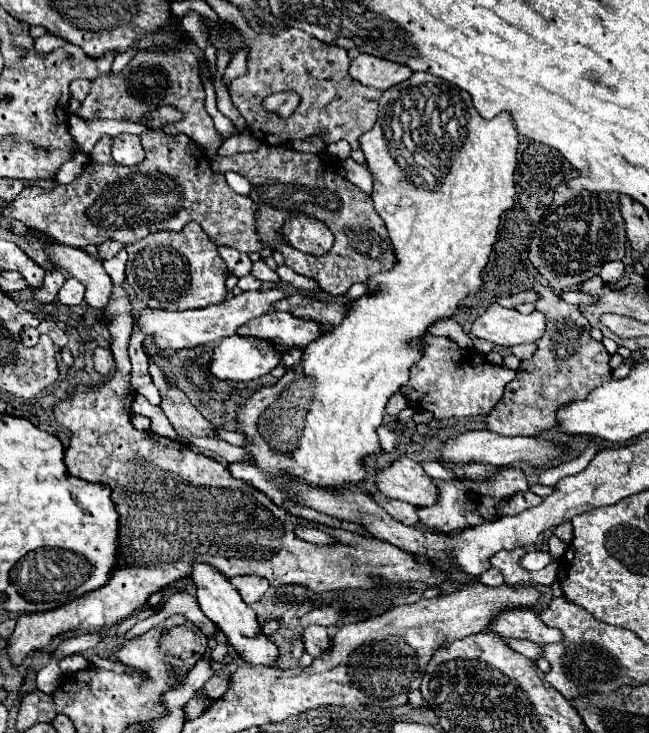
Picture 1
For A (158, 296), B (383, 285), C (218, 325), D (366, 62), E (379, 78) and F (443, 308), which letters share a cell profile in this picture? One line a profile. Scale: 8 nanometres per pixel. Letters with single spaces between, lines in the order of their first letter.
A
B F
C
D E

